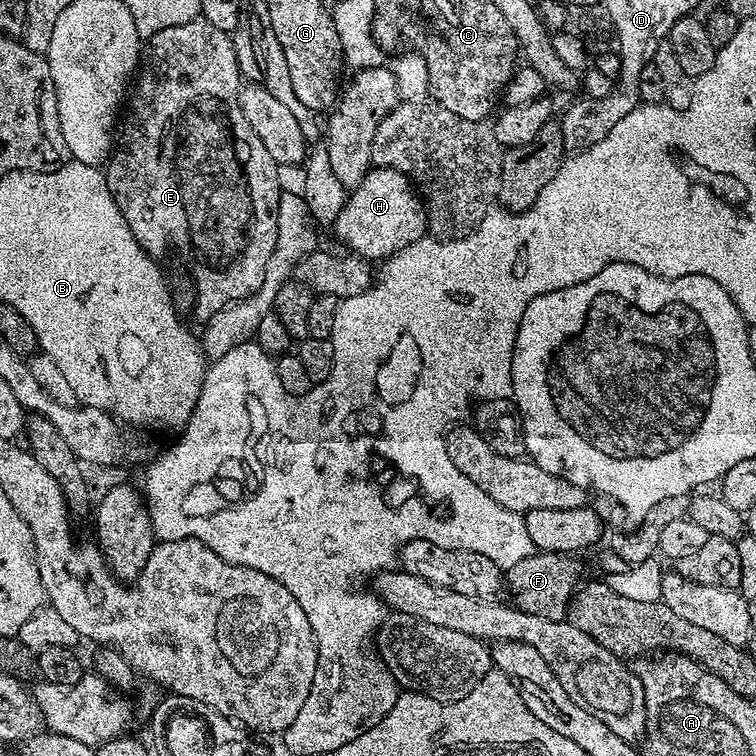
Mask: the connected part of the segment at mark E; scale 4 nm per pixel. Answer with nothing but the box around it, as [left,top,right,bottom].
[106,18,282,318]

